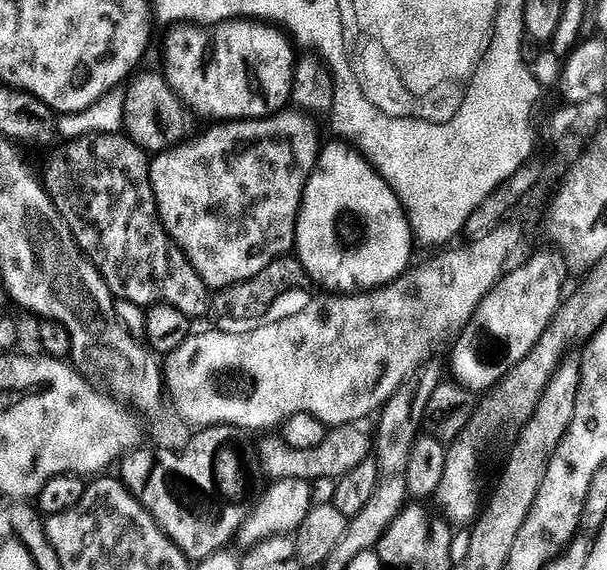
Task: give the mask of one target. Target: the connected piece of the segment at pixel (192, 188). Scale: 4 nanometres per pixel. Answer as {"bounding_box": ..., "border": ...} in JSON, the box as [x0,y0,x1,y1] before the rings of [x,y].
{"bounding_box":[149,109,319,289],"border":[[[296,109],[278,111],[273,125],[279,127],[279,141],[263,143],[263,153],[259,151],[257,155],[247,155],[243,161],[235,161],[233,169],[227,169],[227,163],[221,165],[221,173],[197,173],[197,161],[195,167],[181,165],[185,163],[181,161],[181,146],[152,156],[149,176],[161,223],[169,232],[169,238],[185,252],[189,264],[201,274],[201,282],[211,289],[229,287],[255,277],[255,273],[261,273],[271,261],[288,256],[294,250],[305,186],[319,158],[319,142],[313,123],[310,116]]]}

